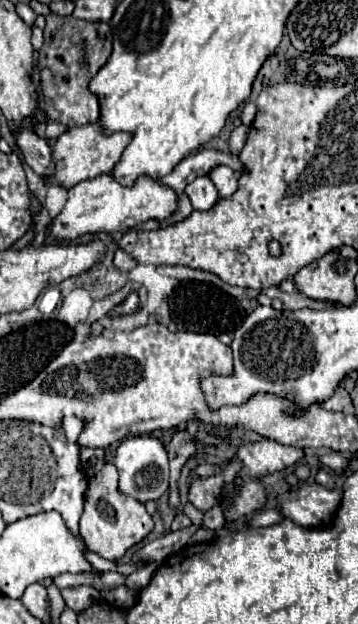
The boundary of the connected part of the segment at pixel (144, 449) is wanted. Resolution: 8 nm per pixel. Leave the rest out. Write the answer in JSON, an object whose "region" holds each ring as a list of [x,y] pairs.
{"region":[[[150,436],[126,438],[124,442],[120,442],[116,450],[114,464],[120,472],[120,482],[118,482],[120,494],[132,496],[138,502],[146,504],[148,500],[158,500],[168,490],[168,454],[162,442],[156,438],[150,438]]]}

